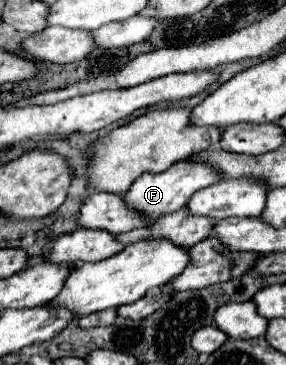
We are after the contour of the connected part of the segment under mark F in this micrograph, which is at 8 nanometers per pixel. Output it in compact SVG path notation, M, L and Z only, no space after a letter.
M178 162L174 166L170 166L168 170L160 172L160 174L142 174L132 186L130 190L124 194L124 202L130 210L136 210L142 216L148 216L150 220L158 220L160 216L166 216L170 212L180 210L182 206L186 206L186 202L190 200L190 196L214 182L218 182L220 176L218 172L214 172L214 168L206 166L206 164L194 164L194 162Z

